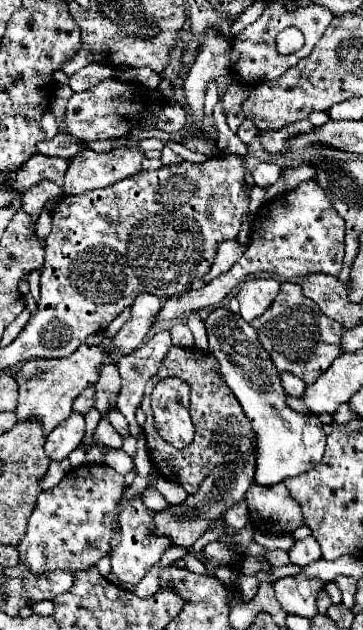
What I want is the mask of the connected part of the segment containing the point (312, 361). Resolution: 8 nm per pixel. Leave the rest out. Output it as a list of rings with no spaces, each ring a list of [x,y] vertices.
[[[282,283],[272,307],[252,325],[258,333],[258,341],[270,353],[276,369],[280,373],[300,377],[306,385],[312,385],[332,365],[332,361],[342,355],[340,335],[344,327],[320,313],[320,307],[312,303],[312,299],[304,297],[302,287],[296,283]]]

